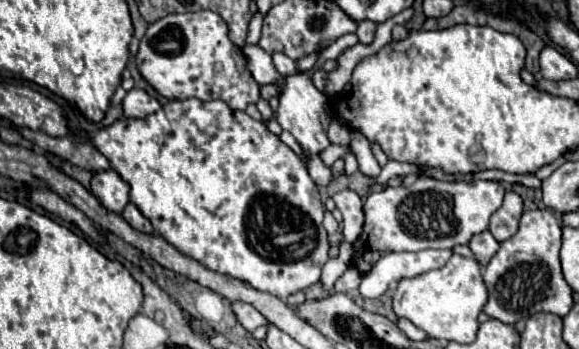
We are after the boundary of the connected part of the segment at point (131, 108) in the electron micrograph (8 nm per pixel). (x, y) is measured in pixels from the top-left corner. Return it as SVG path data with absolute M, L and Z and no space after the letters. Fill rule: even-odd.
M133 87L131 91L127 91L125 99L123 99L123 113L127 117L135 117L135 119L141 119L145 115L151 115L159 109L159 101L149 97L143 89L137 89Z

